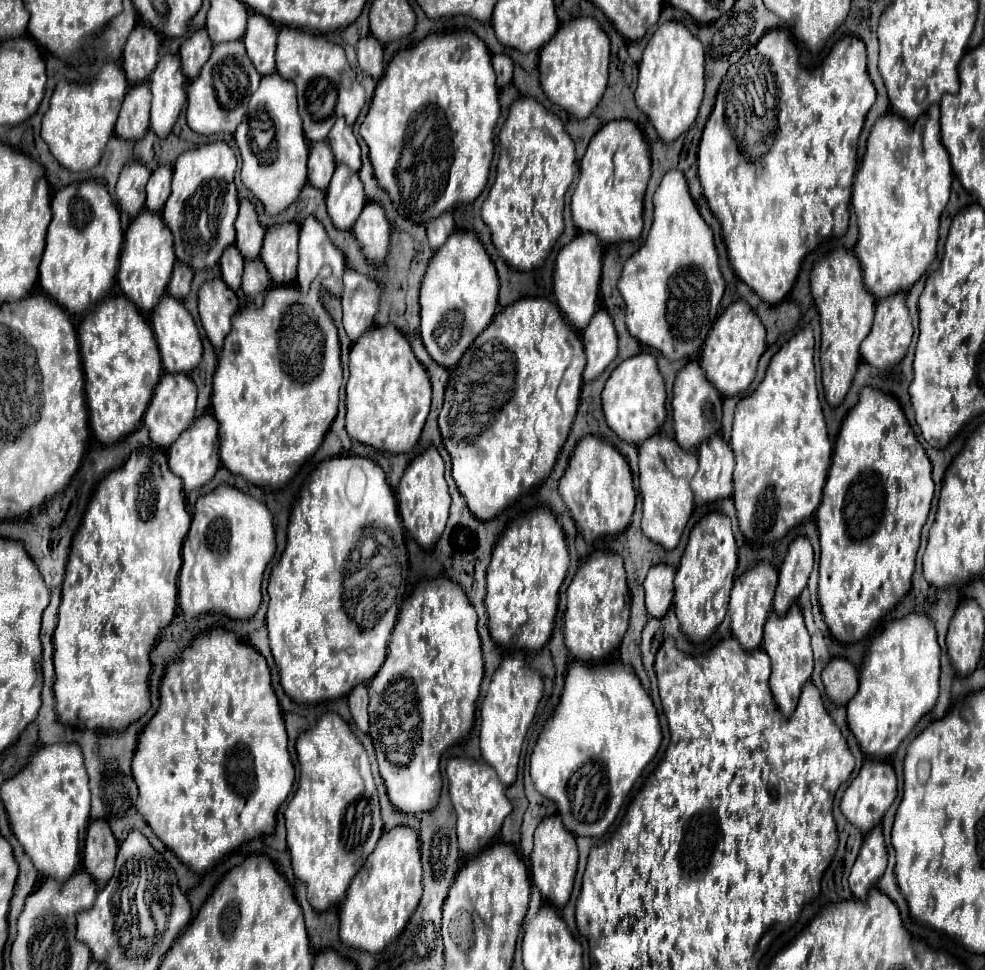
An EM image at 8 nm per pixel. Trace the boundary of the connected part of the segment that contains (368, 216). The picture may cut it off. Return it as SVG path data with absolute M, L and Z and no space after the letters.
M366 202L364 212L356 220L352 232L372 262L384 262L388 254L390 224L386 220L384 208L378 202Z

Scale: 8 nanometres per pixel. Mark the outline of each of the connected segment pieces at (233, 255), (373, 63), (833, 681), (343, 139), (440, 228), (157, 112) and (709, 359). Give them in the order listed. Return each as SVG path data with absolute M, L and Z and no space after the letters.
M228 246L222 252L220 258L220 272L222 272L222 280L232 288L238 290L240 288L240 276L242 276L242 266L244 258L240 254L240 250L236 246Z
M364 36L358 40L356 44L356 58L358 58L358 66L372 76L374 80L378 80L384 74L384 58L382 58L382 44L374 38L374 36Z
M832 658L824 672L822 672L822 682L826 686L828 698L834 698L832 702L838 706L846 706L848 700L842 698L852 698L858 688L858 672L856 668L846 660L846 658Z
M344 118L336 120L336 124L332 126L326 140L328 140L328 144L334 152L336 162L346 164L354 172L360 170L360 146L356 142L356 136L354 136L352 128L346 124Z
M450 212L440 214L438 218L426 222L426 230L428 230L428 238L430 238L430 248L438 250L444 246L444 242L448 240L448 236L454 230L454 218Z
M164 54L148 80L152 90L150 128L158 136L166 136L172 130L184 106L186 82L188 78L182 72L180 58L174 54Z
M736 300L716 318L712 330L708 332L700 352L700 366L704 368L708 380L722 396L734 396L744 392L754 380L758 360L764 350L766 350L764 324L744 300Z

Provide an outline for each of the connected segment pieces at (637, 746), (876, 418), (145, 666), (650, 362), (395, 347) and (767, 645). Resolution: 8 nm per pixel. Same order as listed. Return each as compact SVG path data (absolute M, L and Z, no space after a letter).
M620 660L606 664L572 662L566 672L564 690L554 714L544 724L530 756L530 778L534 788L544 798L558 806L564 826L574 836L602 836L616 820L626 796L646 766L656 756L662 744L662 730L658 712L650 694L644 690L640 678L630 664Z
M862 388L856 406L848 412L836 438L832 466L826 476L822 502L816 510L820 532L820 608L830 634L840 642L858 642L868 630L890 612L910 590L920 530L928 518L934 498L932 466L916 440L898 400L876 388Z
M138 448L120 468L100 480L72 540L58 608L58 626L52 636L56 712L62 724L88 730L124 730L150 708L146 684L150 674L148 652L156 644L160 630L170 624L176 612L176 580L182 566L182 542L188 534L190 518L184 488L180 480L168 472L166 454L162 450Z
M636 354L632 358L626 358L606 380L604 392L602 392L602 404L604 404L604 416L608 426L626 442L640 444L640 440L646 440L652 436L652 432L658 432L660 426L666 420L666 390L662 374L656 366L656 358L652 354Z
M392 324L388 326L372 326L360 340L352 344L350 350L350 378L346 384L346 432L352 440L372 446L380 452L400 454L408 452L416 446L420 430L430 410L430 380L426 368L412 356L408 338L396 330Z
M792 604L790 610L784 616L778 616L776 612L770 612L764 628L764 642L762 648L772 660L772 676L770 676L770 690L774 696L774 702L778 710L784 716L790 716L798 704L802 686L810 680L814 660L812 660L812 648L810 648L810 634L804 626L804 616L798 608L798 604Z

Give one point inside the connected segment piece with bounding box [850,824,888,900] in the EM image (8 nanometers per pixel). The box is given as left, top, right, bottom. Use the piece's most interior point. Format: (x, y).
(871, 862)

